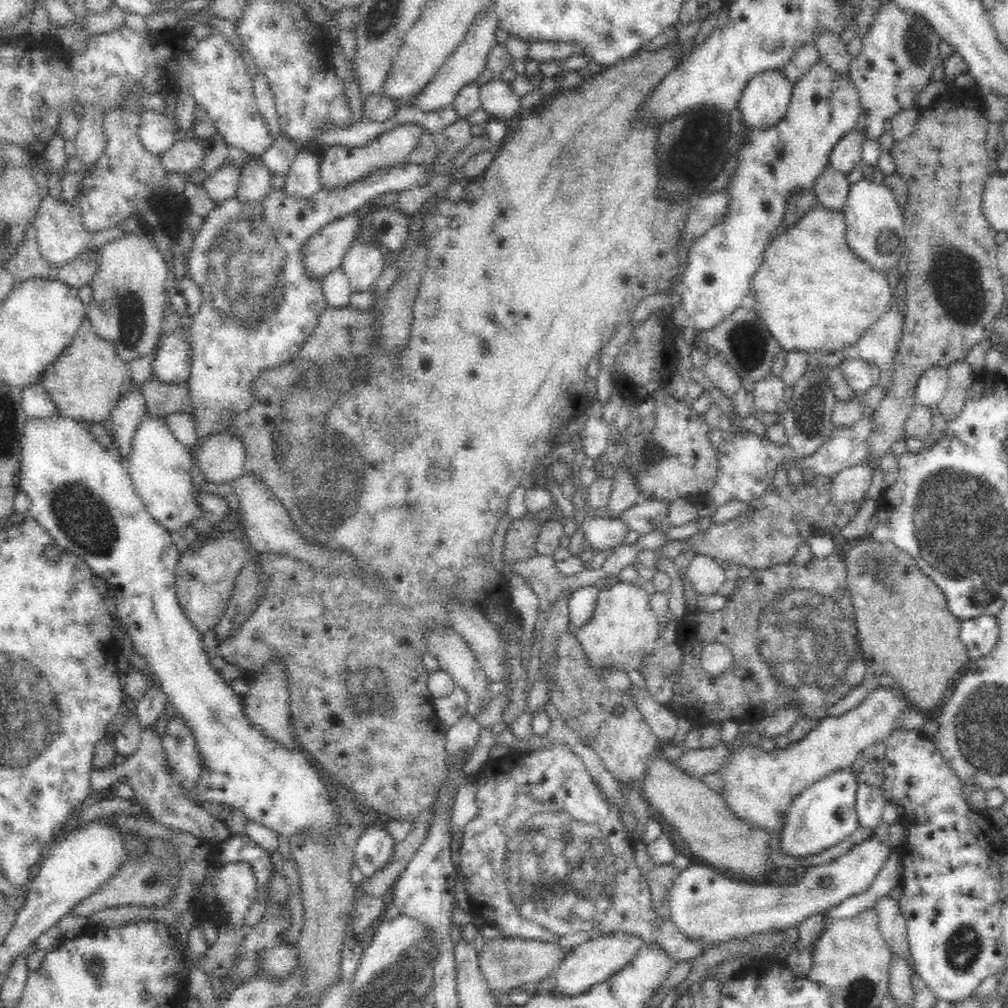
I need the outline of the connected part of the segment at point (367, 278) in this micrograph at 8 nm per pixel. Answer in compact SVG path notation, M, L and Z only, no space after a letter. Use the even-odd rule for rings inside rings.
M368 234L356 236L352 246L342 256L342 270L354 292L368 292L382 274L384 264L386 258L380 254L380 244Z

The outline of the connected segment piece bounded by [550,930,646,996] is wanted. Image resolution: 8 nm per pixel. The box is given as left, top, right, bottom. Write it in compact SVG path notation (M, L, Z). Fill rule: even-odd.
M622 930L604 934L604 936L596 936L596 938L586 940L584 944L578 944L572 952L566 954L566 958L556 968L558 984L554 990L550 990L550 994L578 996L578 994L586 992L590 986L596 986L598 982L604 982L612 974L622 970L634 956L638 956L638 950L642 950L644 944L646 942L638 934L630 934L630 932L622 932Z

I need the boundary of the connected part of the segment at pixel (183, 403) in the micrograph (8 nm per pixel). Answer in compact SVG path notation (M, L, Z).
M152 378L142 386L142 394L146 398L146 414L150 416L168 416L172 412L194 414L188 400L188 382L168 384Z

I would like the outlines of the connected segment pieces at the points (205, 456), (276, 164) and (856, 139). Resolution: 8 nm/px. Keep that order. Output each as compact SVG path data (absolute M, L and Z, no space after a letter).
M218 432L202 440L200 446L202 448L194 456L194 464L202 468L208 482L224 484L244 472L246 446L242 436L234 432Z
M280 134L278 138L274 138L274 142L264 150L260 158L264 160L264 166L270 170L272 176L284 176L290 172L296 154L298 154L298 144Z
M854 128L848 134L840 138L840 142L834 144L834 150L830 152L830 164L842 174L850 174L856 166L862 166L862 150L864 150L866 138Z

